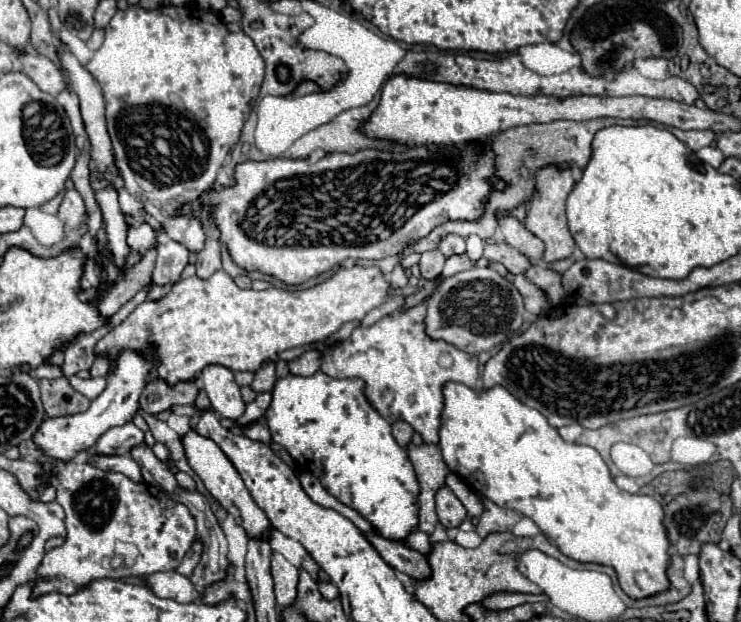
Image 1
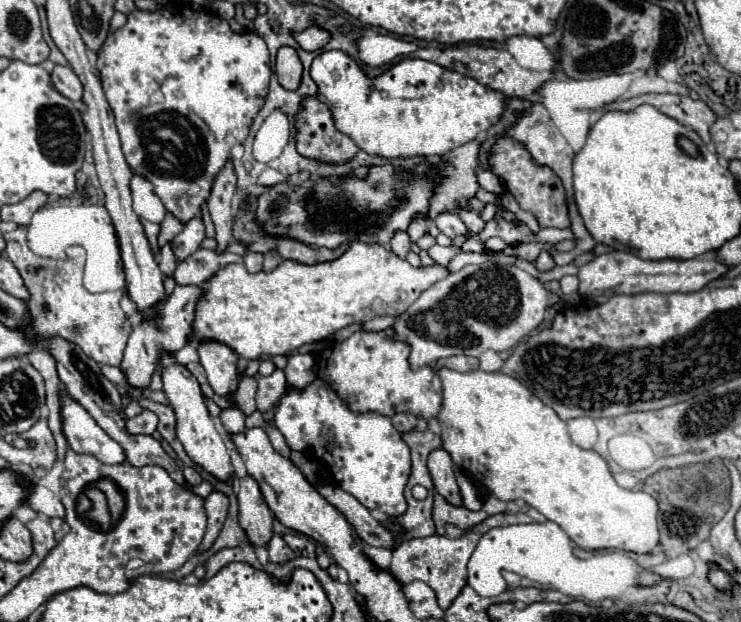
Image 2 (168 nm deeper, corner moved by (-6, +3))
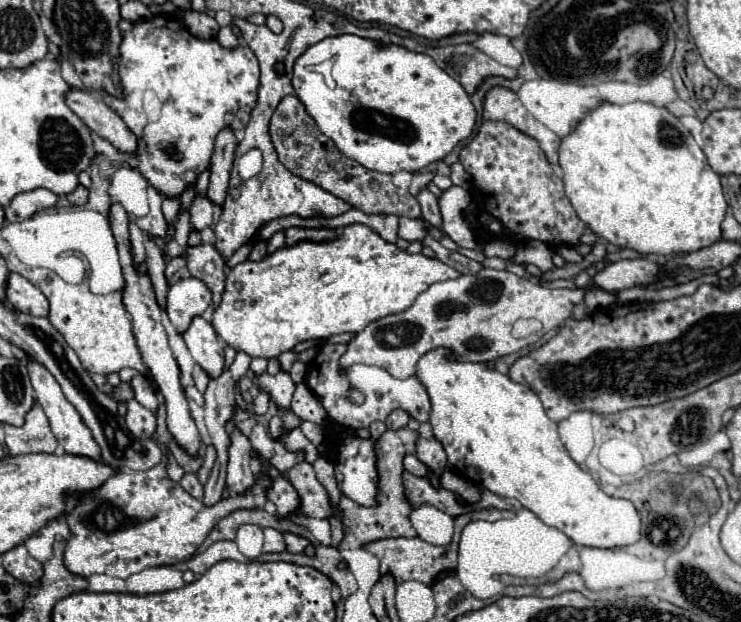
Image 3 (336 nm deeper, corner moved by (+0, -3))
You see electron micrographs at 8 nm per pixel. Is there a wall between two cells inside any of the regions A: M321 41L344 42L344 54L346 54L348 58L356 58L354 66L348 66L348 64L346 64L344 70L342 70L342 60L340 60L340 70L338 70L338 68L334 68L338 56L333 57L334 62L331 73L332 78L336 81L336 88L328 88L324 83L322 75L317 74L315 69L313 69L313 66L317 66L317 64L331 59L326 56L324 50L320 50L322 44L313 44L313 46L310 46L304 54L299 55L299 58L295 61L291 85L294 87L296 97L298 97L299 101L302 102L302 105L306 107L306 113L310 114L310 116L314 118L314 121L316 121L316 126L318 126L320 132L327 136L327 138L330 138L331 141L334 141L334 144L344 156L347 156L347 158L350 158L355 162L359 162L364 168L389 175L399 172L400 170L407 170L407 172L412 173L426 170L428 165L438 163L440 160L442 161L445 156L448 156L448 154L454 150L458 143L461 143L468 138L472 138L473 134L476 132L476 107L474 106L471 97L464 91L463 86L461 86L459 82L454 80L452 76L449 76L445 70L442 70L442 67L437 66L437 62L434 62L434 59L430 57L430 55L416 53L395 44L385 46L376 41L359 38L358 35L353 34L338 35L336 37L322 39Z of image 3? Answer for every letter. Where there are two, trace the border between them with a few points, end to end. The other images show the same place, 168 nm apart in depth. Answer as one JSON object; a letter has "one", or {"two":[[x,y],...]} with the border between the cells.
{"A":"one"}

